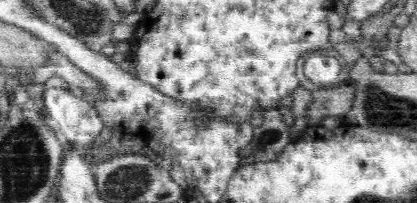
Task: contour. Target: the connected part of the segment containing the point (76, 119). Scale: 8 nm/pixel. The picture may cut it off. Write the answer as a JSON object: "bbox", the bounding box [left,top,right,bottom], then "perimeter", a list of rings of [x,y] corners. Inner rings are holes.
{"bbox":[43,87,103,145],"perimeter":[[[45,87],[43,91],[44,110],[57,123],[61,134],[74,145],[90,145],[96,141],[98,133],[102,133],[103,119],[98,115],[94,105],[84,101],[82,97],[74,96],[68,88]]]}

